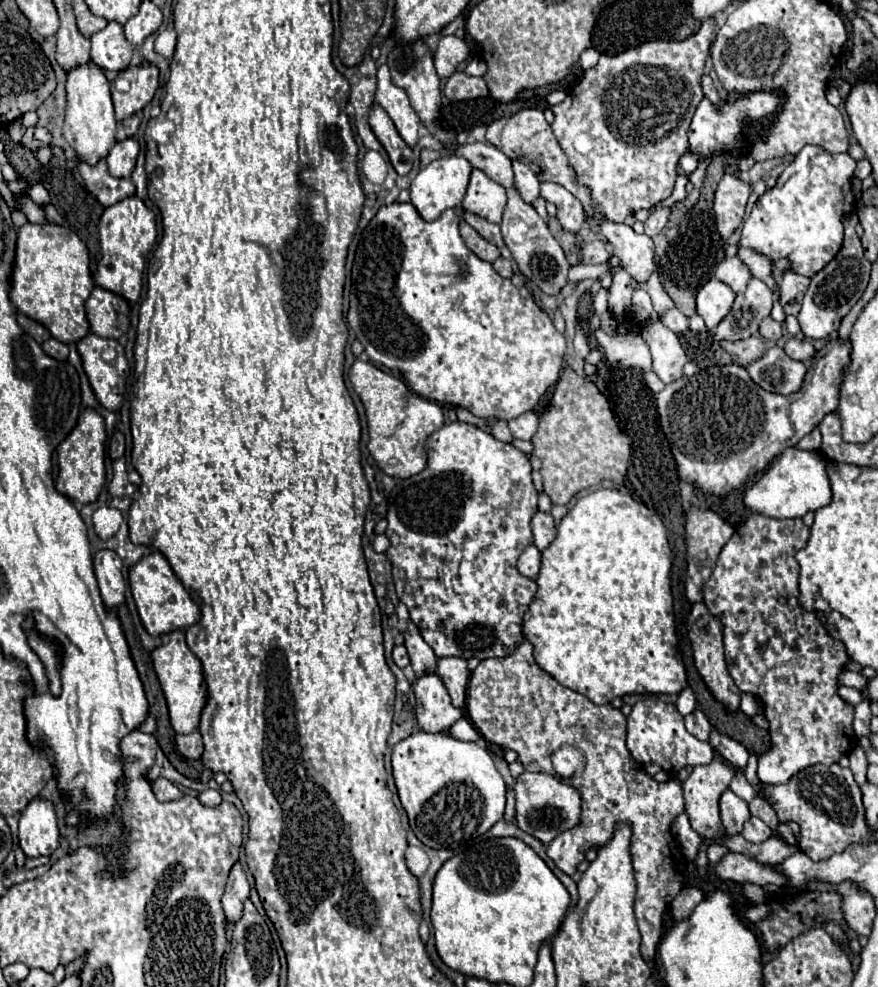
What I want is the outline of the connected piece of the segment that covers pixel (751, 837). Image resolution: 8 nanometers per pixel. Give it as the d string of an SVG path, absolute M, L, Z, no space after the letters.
M752 816L752 818L744 824L742 836L744 836L748 842L760 844L760 842L764 842L764 840L768 840L768 838L772 836L772 830L770 830L760 818L754 818L754 816Z

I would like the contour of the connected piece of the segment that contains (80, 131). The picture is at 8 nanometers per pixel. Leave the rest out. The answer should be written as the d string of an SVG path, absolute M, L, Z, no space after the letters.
M88 62L68 72L66 92L68 92L68 102L66 102L64 138L70 144L70 148L74 148L76 156L82 162L94 166L102 158L106 158L112 146L116 144L114 140L116 118L114 118L114 108L110 100L110 82L106 80L102 68L98 68L94 62Z

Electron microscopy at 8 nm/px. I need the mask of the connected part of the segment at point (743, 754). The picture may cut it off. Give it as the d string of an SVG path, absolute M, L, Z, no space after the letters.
M712 730L712 732L710 732L710 744L712 744L712 748L716 748L732 766L736 766L736 768L740 768L740 770L746 768L746 762L748 762L748 756L750 756L750 754L748 754L748 750L746 750L740 742L736 742L736 740L720 734L718 730Z

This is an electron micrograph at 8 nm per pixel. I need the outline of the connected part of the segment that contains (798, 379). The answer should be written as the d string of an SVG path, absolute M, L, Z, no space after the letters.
M772 346L760 360L748 366L748 374L768 392L792 394L800 390L806 366L798 360L792 360L780 346Z

